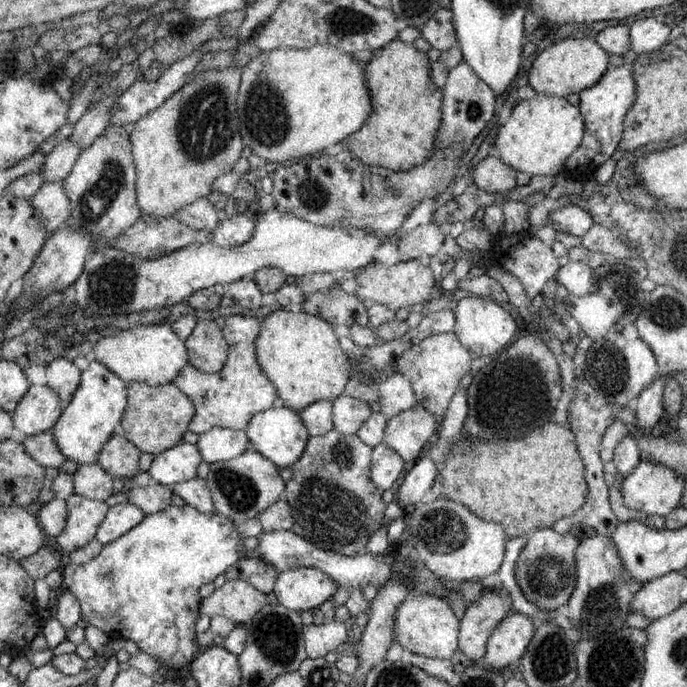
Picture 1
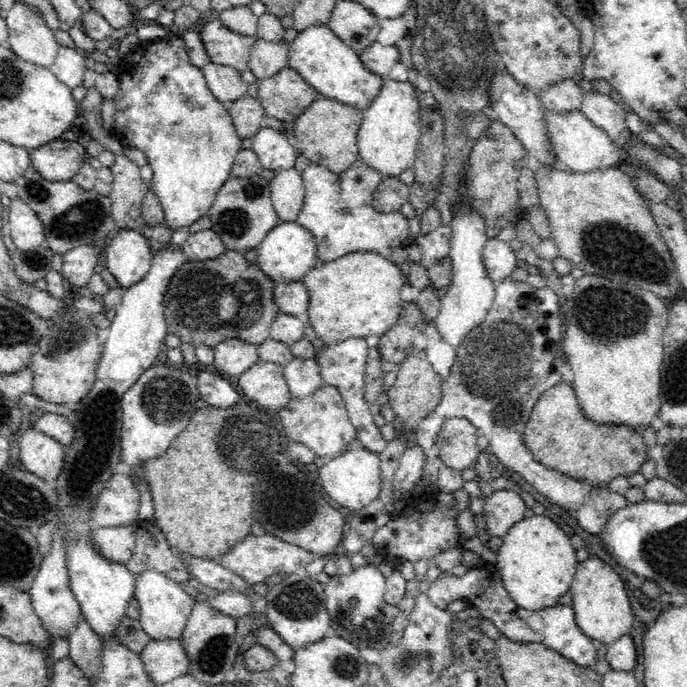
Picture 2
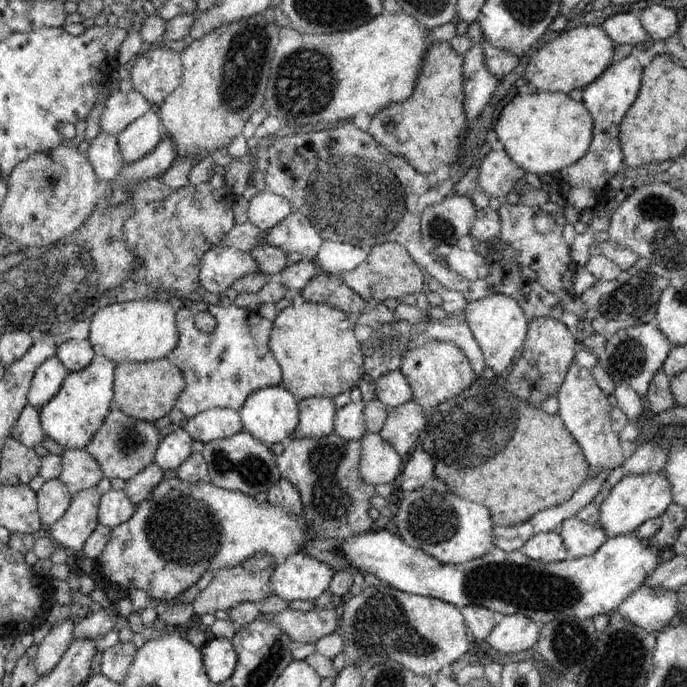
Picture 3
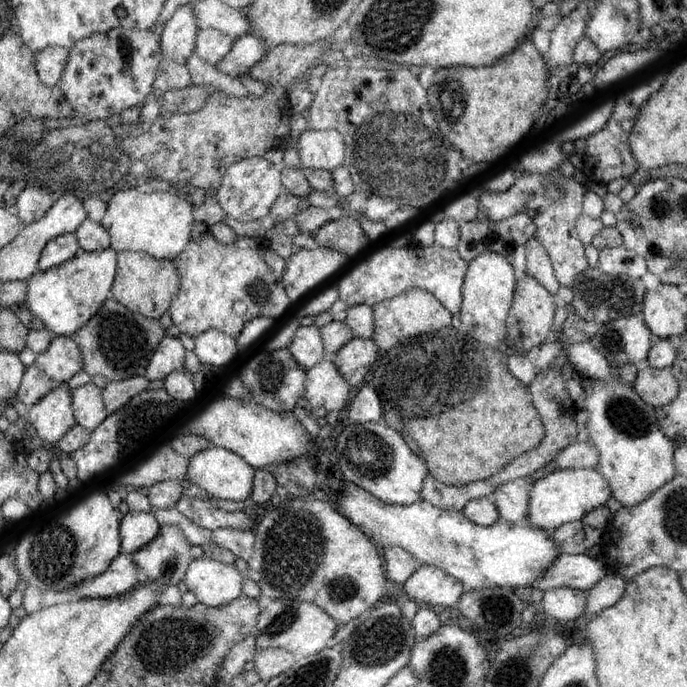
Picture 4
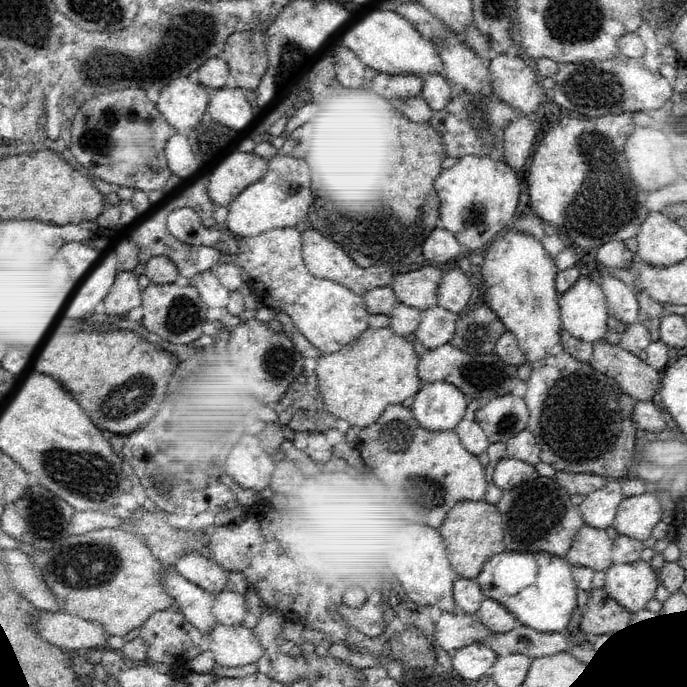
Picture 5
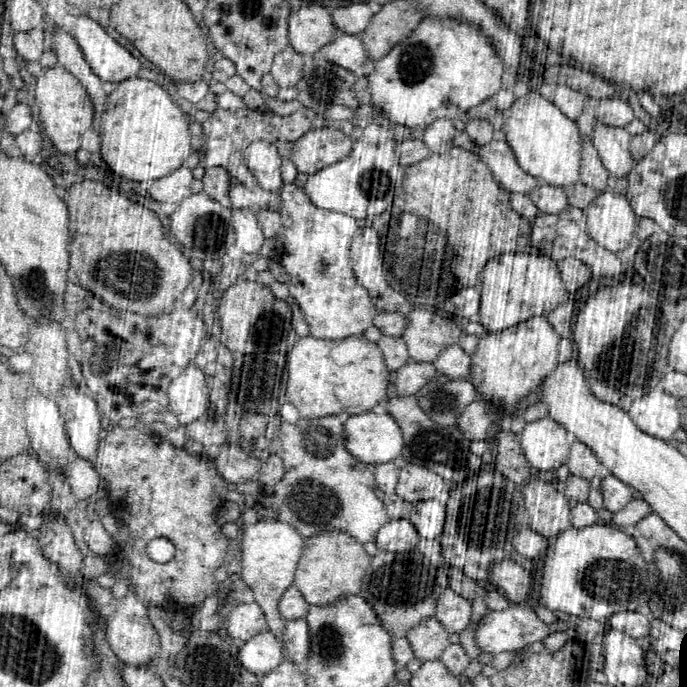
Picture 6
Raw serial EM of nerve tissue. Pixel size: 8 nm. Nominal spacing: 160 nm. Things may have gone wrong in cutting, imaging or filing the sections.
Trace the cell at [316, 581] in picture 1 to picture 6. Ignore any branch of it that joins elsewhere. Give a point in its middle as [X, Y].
[547, 444]

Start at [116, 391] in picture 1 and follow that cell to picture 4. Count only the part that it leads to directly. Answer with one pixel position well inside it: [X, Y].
[66, 298]

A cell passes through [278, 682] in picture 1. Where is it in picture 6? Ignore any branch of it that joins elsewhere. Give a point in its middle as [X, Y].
[657, 412]

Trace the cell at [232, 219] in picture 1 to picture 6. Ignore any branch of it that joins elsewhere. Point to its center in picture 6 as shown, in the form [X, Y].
[188, 397]

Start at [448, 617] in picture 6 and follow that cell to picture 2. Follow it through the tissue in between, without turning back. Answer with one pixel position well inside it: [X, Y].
[225, 85]

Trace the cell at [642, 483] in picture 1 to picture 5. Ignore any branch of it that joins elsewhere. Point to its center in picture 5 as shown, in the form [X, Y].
[384, 40]

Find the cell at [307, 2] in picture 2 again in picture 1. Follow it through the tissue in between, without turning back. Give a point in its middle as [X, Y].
[44, 447]

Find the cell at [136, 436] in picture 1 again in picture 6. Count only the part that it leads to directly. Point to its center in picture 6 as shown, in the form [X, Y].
[334, 562]

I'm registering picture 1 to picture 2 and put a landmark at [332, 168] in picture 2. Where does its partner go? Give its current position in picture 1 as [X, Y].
[178, 404]

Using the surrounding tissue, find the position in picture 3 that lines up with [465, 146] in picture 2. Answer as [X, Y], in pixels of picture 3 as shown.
[150, 257]

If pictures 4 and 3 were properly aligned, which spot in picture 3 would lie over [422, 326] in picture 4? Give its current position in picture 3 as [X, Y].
[445, 385]

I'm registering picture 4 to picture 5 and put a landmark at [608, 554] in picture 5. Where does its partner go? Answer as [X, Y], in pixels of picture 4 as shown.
[40, 373]

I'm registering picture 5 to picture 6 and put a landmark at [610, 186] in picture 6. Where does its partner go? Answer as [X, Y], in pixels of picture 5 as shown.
[491, 58]

